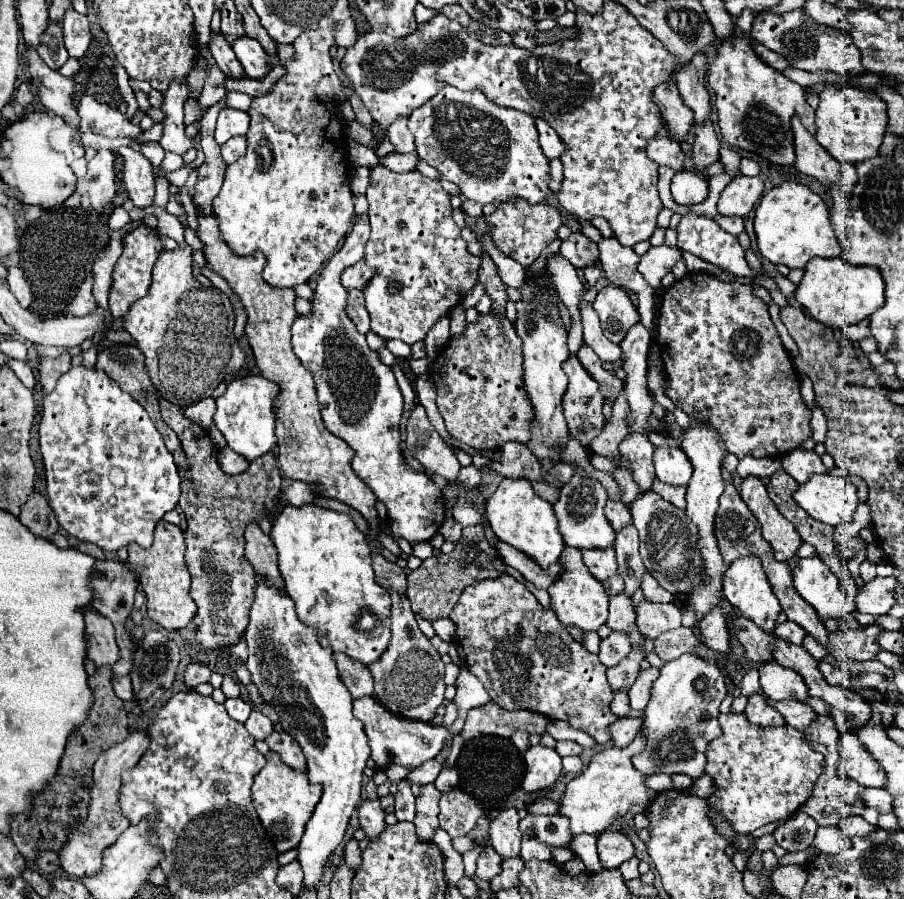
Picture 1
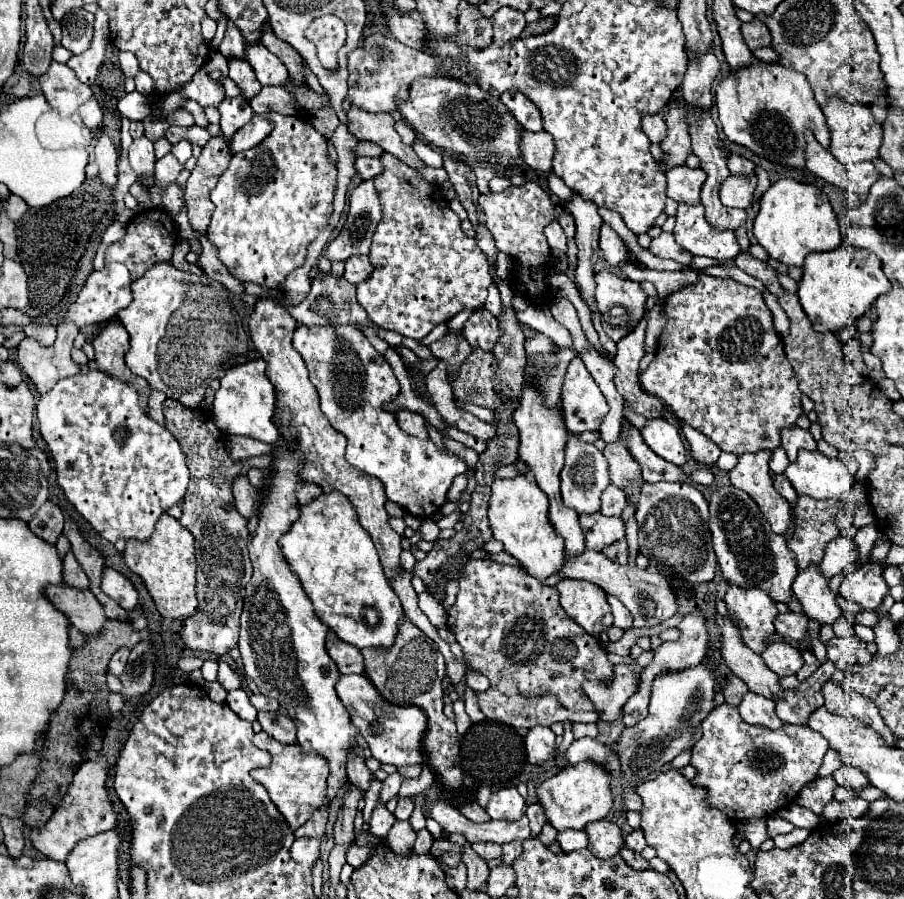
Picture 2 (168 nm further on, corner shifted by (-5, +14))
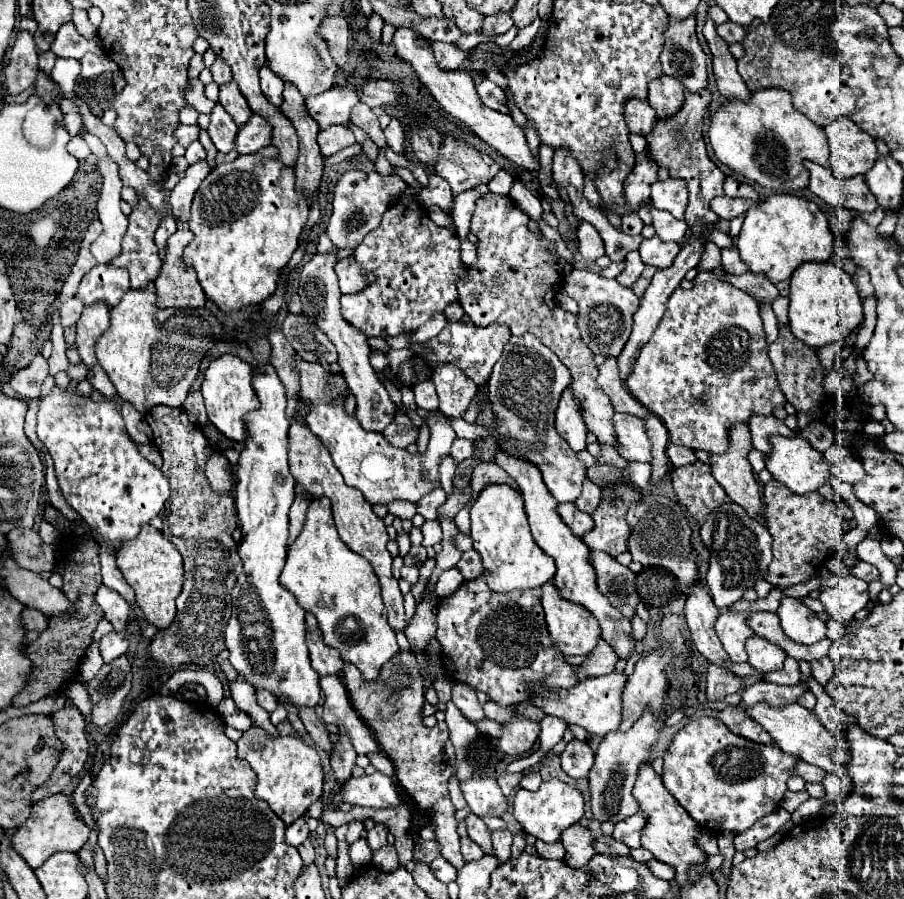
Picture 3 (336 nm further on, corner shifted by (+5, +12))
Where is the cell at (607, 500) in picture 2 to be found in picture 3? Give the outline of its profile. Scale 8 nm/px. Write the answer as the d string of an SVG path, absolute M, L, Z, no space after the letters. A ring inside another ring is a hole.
M586 479L586 481L584 481L582 495L580 495L578 501L576 501L576 507L578 507L580 511L586 511L586 513L592 515L592 511L596 511L596 507L598 507L600 499L602 499L602 489L600 489L596 483L592 483L590 479Z

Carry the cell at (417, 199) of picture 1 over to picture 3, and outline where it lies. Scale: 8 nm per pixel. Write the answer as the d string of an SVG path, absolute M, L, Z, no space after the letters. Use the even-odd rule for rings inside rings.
M400 195L396 203L388 207L388 211L382 217L382 223L366 235L366 239L360 243L360 247L354 251L356 261L360 263L364 273L372 273L376 279L364 287L364 291L342 295L342 315L364 331L370 337L396 337L402 333L416 331L422 323L430 321L434 315L442 313L448 305L458 301L456 283L460 279L466 279L468 267L460 259L460 239L450 229L438 227L430 217L428 211L420 205L418 199L408 199L406 195Z

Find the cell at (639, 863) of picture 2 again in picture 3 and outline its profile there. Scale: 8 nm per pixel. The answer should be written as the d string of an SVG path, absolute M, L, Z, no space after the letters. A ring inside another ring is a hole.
M610 835L594 839L594 849L596 849L596 853L604 853L604 855L612 855L612 857L628 857L630 855L630 849Z

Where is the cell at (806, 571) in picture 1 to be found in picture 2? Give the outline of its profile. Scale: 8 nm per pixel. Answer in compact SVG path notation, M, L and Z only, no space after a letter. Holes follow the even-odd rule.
M812 565L796 575L792 593L802 605L802 613L820 625L834 625L842 615L836 595L828 589L828 579L822 577L820 567Z

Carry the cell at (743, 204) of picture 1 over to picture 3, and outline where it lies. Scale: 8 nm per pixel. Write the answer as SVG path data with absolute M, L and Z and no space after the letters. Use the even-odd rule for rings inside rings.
M726 195L716 197L716 199L712 199L712 203L710 203L712 211L714 211L720 219L728 219L728 221L734 219L736 215L746 213L746 211L750 209L750 205L752 205L752 201L748 201L748 199L728 199Z

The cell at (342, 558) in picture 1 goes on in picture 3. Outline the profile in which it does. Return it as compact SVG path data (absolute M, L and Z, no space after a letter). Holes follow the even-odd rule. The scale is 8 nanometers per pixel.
M320 497L310 503L304 527L296 541L288 547L280 585L296 597L304 611L318 619L324 643L336 647L346 663L354 663L362 671L364 679L376 679L380 667L398 653L400 647L392 627L388 627L380 585L372 565L344 547L332 519L328 497Z

